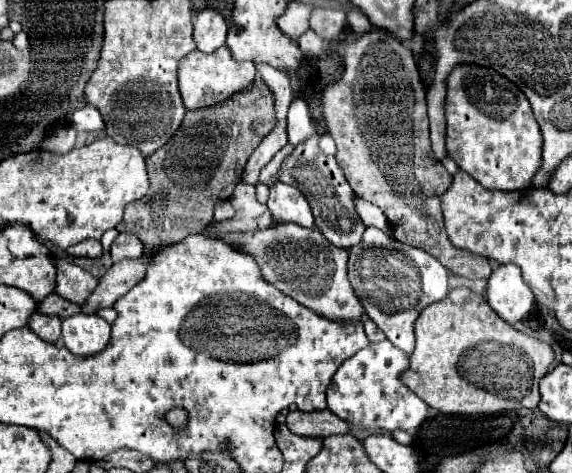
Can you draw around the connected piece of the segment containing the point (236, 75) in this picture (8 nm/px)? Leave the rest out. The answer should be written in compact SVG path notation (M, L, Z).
M221 46L219 50L211 54L193 50L179 64L179 90L181 90L183 104L187 110L197 110L197 108L219 104L227 100L229 96L233 96L235 92L239 92L241 88L249 86L255 78L255 72L257 72L255 64L251 64L249 60L243 60L243 62L235 60L231 52L227 52L227 46Z

